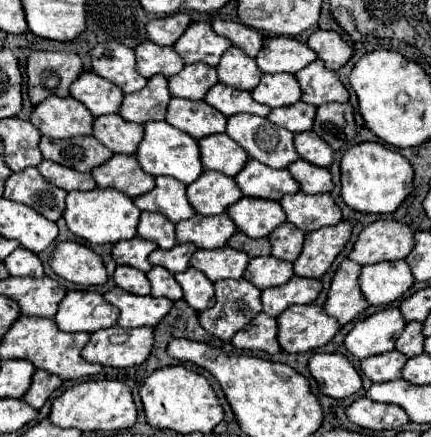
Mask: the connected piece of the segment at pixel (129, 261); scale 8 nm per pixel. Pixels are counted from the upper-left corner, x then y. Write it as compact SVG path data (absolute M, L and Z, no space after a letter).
M135 237L129 241L115 243L111 255L117 265L129 265L129 267L135 267L135 269L147 273L151 269L151 263L147 261L147 257L155 247L157 245L153 241L145 241L141 237Z

